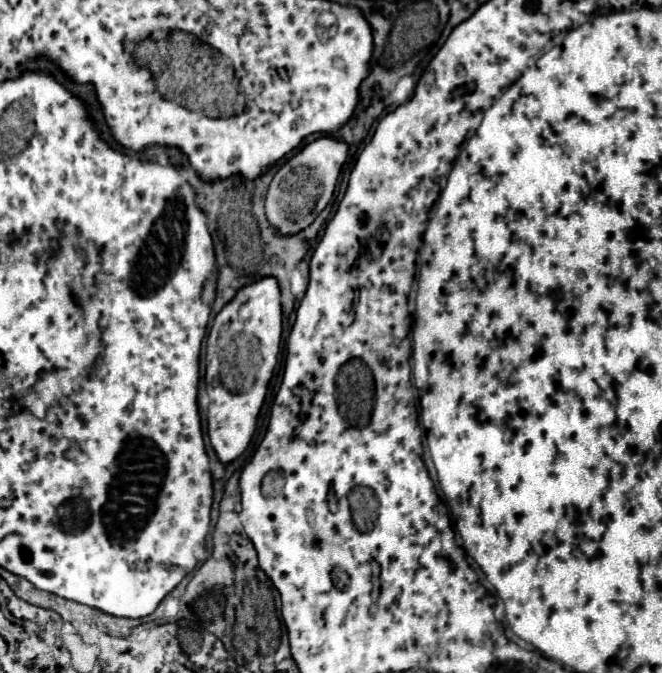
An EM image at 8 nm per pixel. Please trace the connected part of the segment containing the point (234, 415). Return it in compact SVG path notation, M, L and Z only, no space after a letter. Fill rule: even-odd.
M259 279L259 283L251 283L243 291L237 291L235 299L231 299L227 307L223 307L213 321L213 327L207 337L207 357L205 357L207 361L205 383L211 399L207 421L209 421L209 439L221 463L239 457L247 449L255 433L257 418L267 393L267 383L270 382L278 363L281 341L282 306L277 279Z

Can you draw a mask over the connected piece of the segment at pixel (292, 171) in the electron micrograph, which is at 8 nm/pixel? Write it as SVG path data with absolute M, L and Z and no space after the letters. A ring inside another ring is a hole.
M319 137L307 143L289 161L285 161L285 165L275 173L265 201L267 219L279 233L293 235L315 221L315 217L325 209L325 205L333 197L347 153L349 153L349 145L345 141L333 137Z

